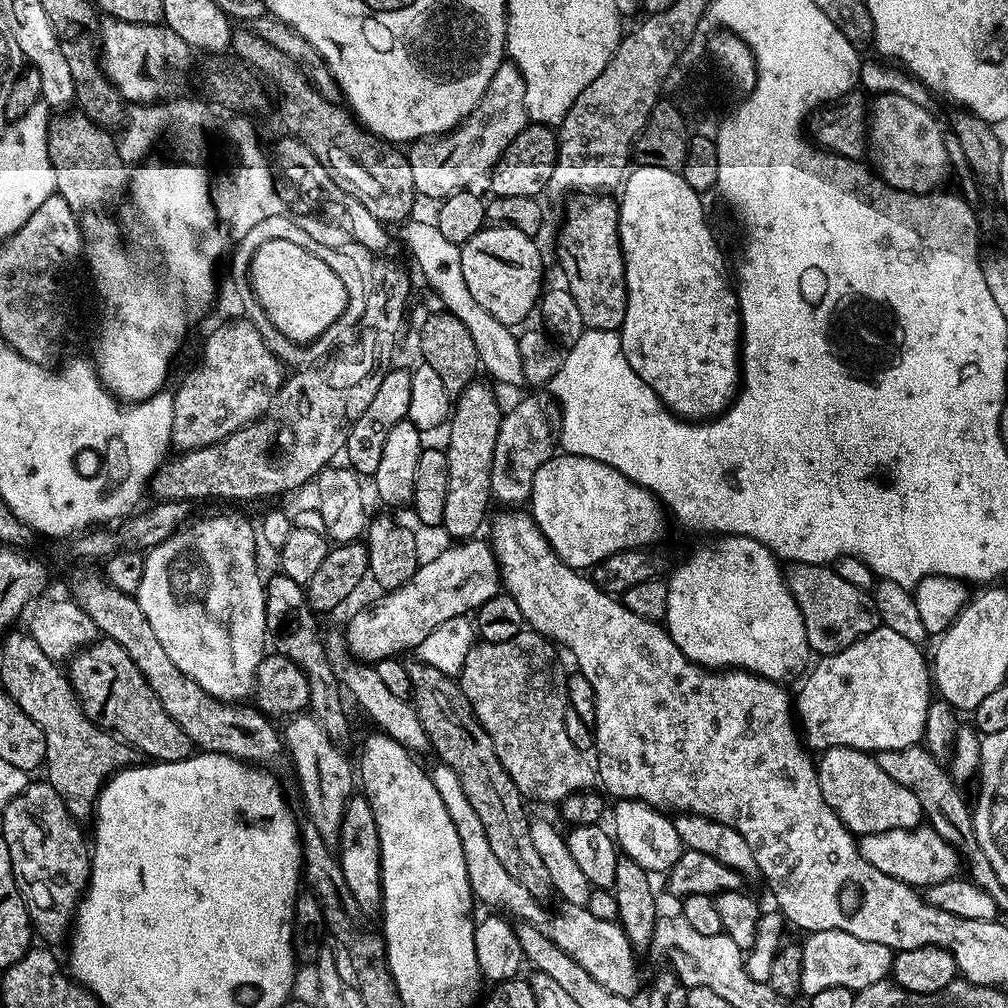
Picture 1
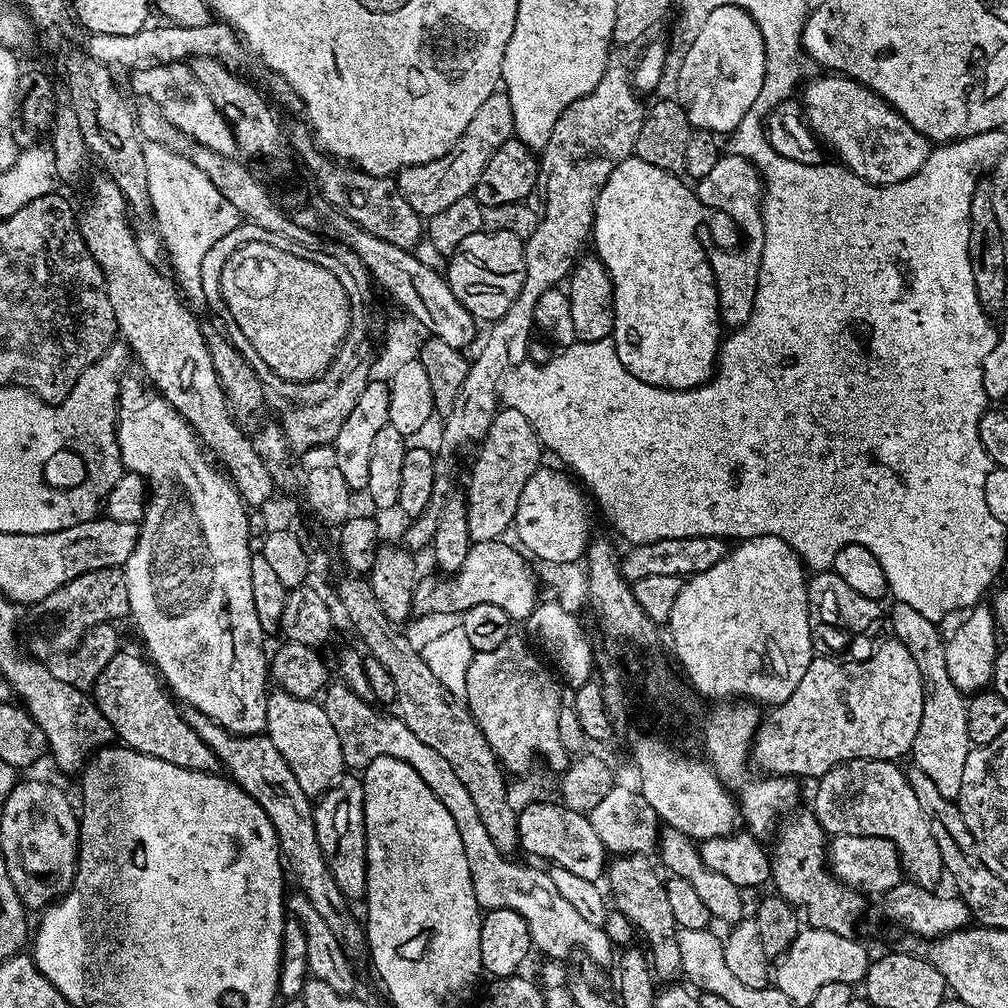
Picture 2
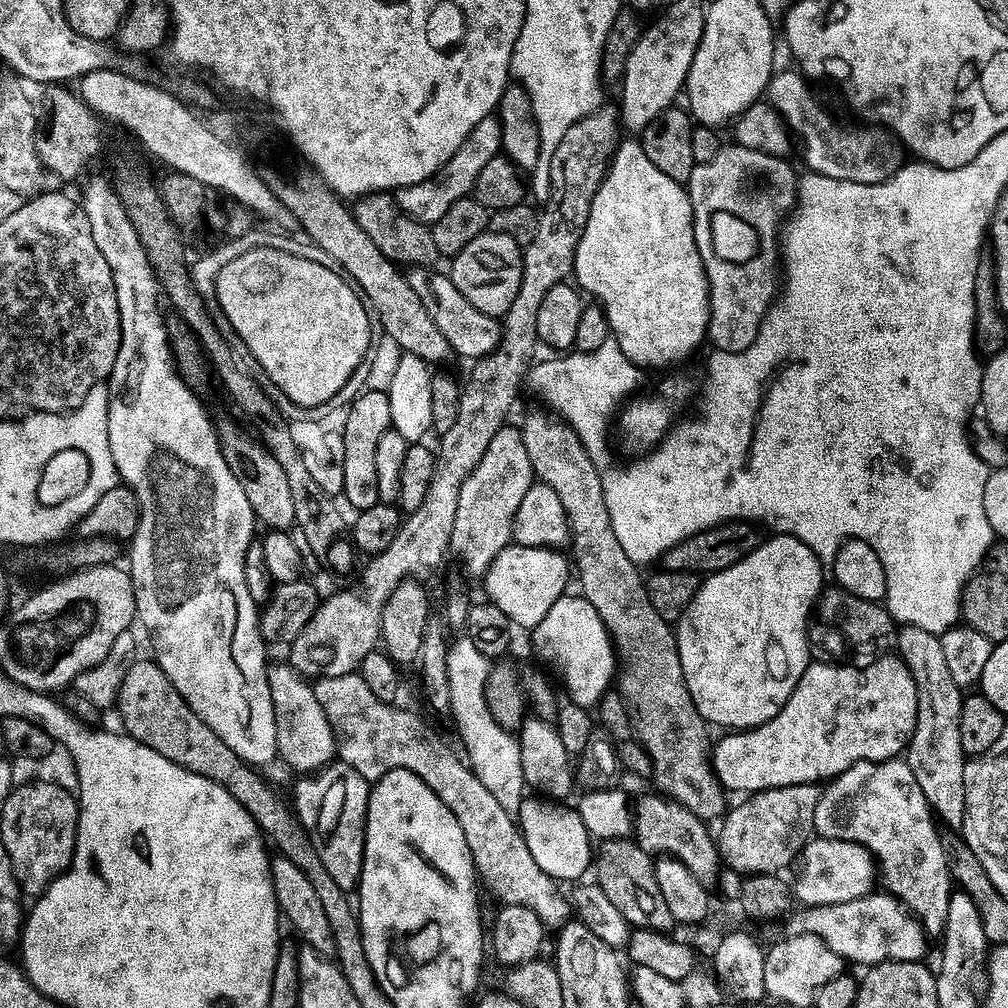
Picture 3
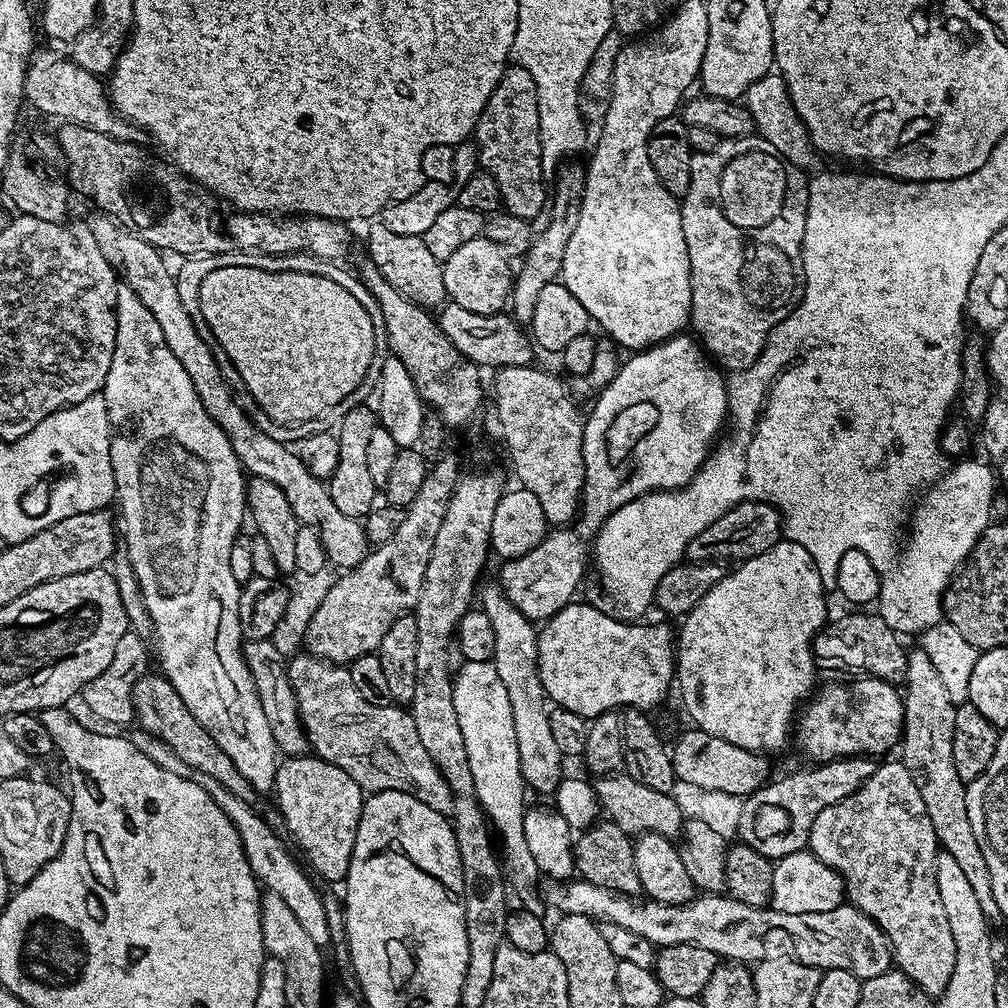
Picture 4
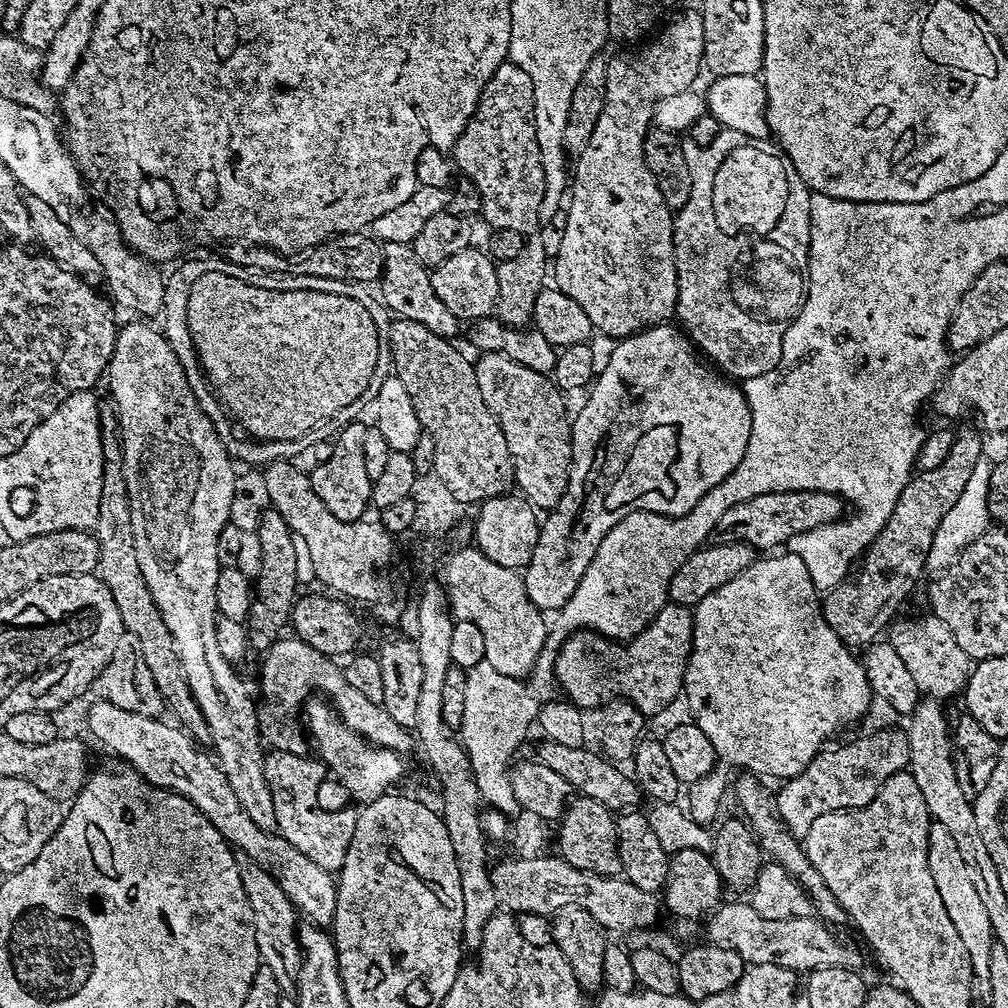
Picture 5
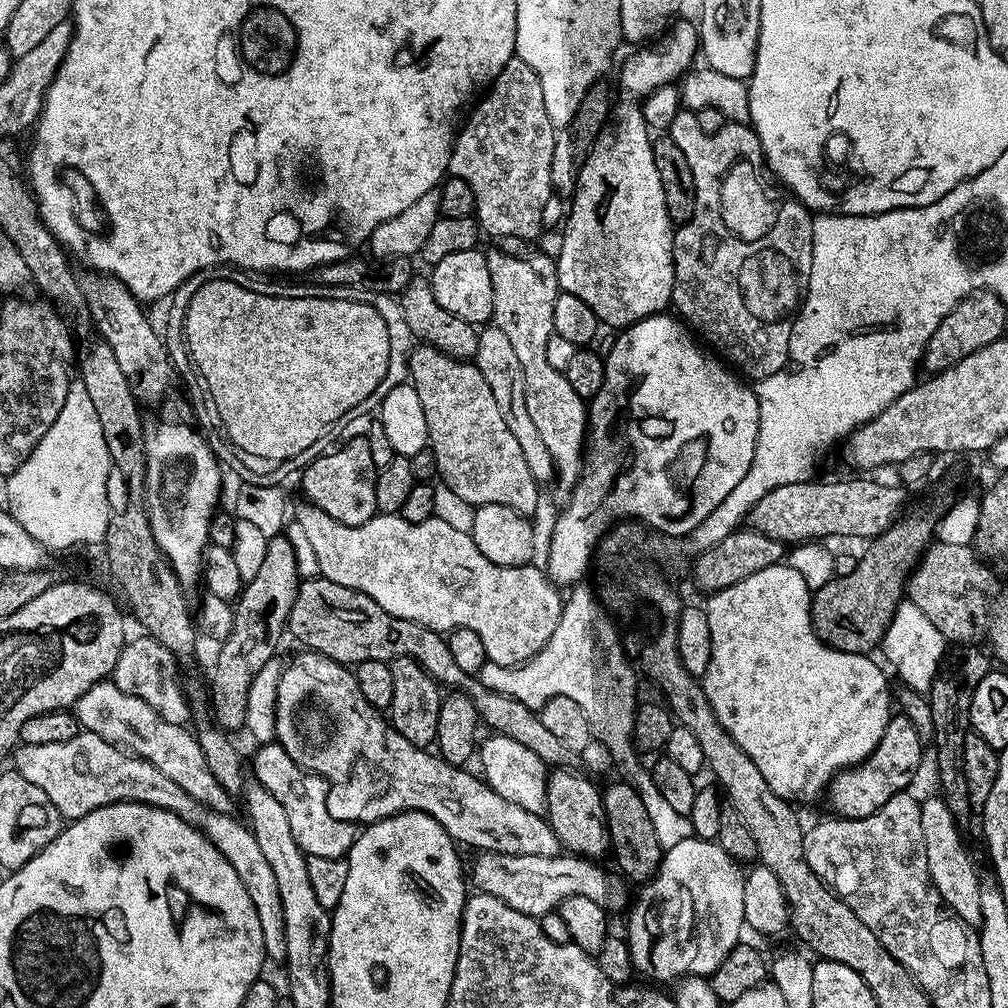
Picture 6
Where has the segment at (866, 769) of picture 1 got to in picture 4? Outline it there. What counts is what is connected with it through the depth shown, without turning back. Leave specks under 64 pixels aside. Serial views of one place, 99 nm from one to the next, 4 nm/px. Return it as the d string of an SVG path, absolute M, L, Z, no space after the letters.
M903 762L881 763L854 794L842 798L842 802L834 806L826 806L826 810L814 818L808 848L819 860L826 862L826 866L844 877L847 903L859 912L865 912L884 931L892 945L895 967L905 972L927 996L943 996L950 976L954 974L954 934L950 934L942 894L938 894L938 845L934 826L930 814L926 814L926 802L922 802L922 794L918 794L918 786Z

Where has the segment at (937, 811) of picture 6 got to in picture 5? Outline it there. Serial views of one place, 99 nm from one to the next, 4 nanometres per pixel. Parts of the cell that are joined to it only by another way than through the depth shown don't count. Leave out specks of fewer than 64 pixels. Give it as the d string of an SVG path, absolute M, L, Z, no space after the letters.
M933 823L928 830L928 865L930 878L934 878L934 886L938 886L942 906L946 906L946 914L950 914L954 930L958 930L958 938L962 938L962 946L966 946L973 977L980 982L987 981L994 943L989 915L986 914L985 906L974 890L970 874L962 862L962 854L958 854L958 845L954 843L954 837L946 831L946 826L941 824Z

